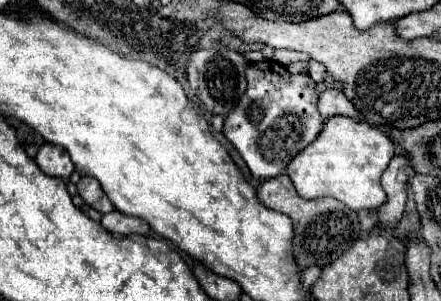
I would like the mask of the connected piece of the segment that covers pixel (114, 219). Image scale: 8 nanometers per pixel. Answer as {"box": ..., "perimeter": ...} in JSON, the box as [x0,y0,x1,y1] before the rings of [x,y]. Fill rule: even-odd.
{"box":[101,210,151,236],"perimeter":[[[117,210],[105,214],[101,218],[101,226],[107,228],[109,232],[121,234],[121,236],[129,236],[129,234],[143,234],[143,236],[147,236],[151,232],[151,228],[149,228],[149,224],[145,220],[133,218],[133,216],[125,216],[125,214],[117,212]]]}

